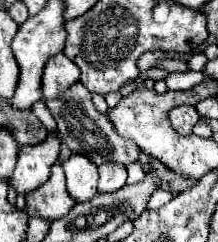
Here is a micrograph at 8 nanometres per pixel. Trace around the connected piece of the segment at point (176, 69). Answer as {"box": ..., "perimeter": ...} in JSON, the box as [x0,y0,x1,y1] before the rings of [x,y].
{"box":[156,57,190,73],"perimeter":[[[166,57],[166,59],[158,61],[158,63],[156,63],[156,67],[158,67],[158,69],[164,69],[164,71],[168,71],[168,73],[184,73],[184,71],[190,71],[190,67],[188,67],[188,63],[186,63],[186,61],[170,59],[170,57]]]}

